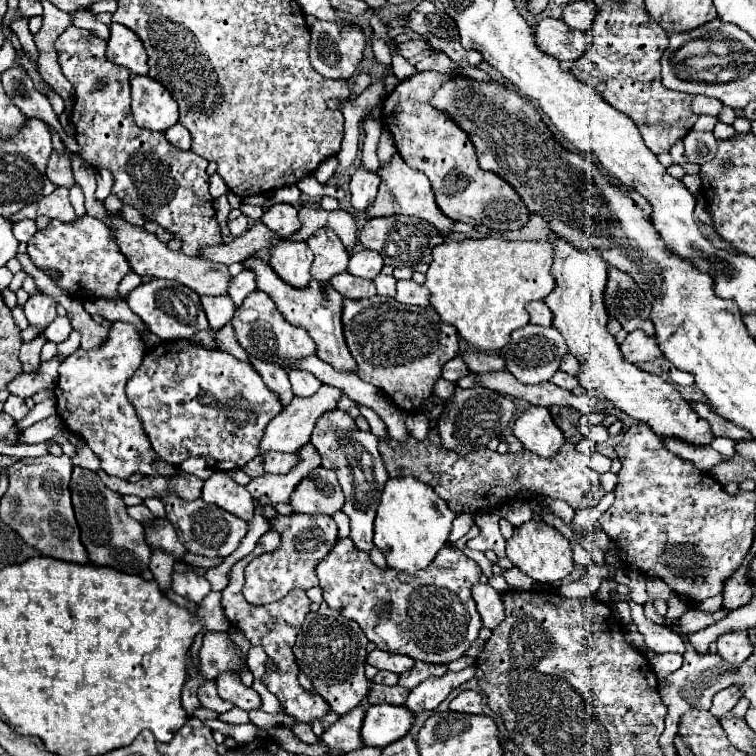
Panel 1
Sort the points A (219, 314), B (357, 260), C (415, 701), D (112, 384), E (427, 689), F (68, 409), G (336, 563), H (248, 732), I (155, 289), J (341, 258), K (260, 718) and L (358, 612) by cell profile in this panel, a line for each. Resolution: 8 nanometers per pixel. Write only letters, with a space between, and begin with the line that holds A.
A
B
C E
D F
G L
H
I
J
K

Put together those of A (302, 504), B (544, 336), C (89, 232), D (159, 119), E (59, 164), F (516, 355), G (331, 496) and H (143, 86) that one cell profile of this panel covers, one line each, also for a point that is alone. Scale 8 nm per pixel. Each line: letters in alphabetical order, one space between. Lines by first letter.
A G
B F
C
D H
E

